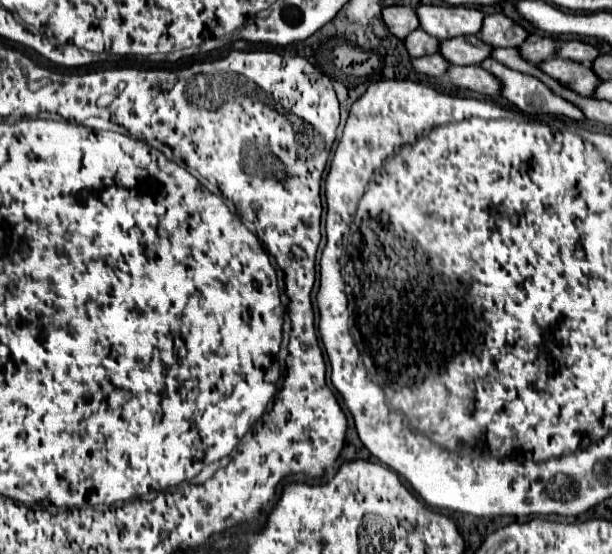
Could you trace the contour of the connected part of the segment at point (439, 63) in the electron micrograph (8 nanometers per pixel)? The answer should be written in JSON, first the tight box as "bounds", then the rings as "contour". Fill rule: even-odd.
{"bounds":[411,54,449,76],"contour":[[[433,54],[433,56],[421,56],[421,58],[411,58],[411,66],[421,72],[421,74],[427,74],[427,76],[443,76],[449,68],[449,62],[439,56],[439,54]]]}

